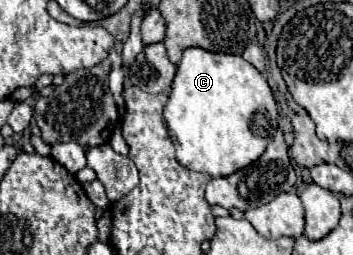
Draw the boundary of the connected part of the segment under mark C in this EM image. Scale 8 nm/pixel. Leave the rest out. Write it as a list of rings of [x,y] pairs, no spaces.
[[[190,47],[184,51],[182,61],[178,63],[172,91],[164,107],[164,121],[176,145],[176,159],[186,169],[206,173],[210,177],[226,177],[238,169],[248,167],[264,153],[266,145],[278,129],[278,107],[266,79],[240,55],[210,53],[200,47]]]

